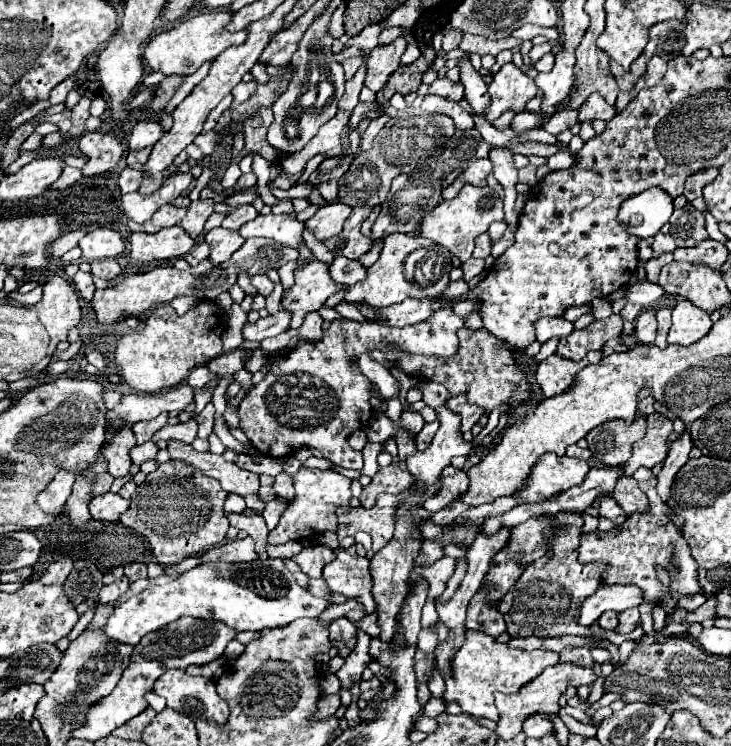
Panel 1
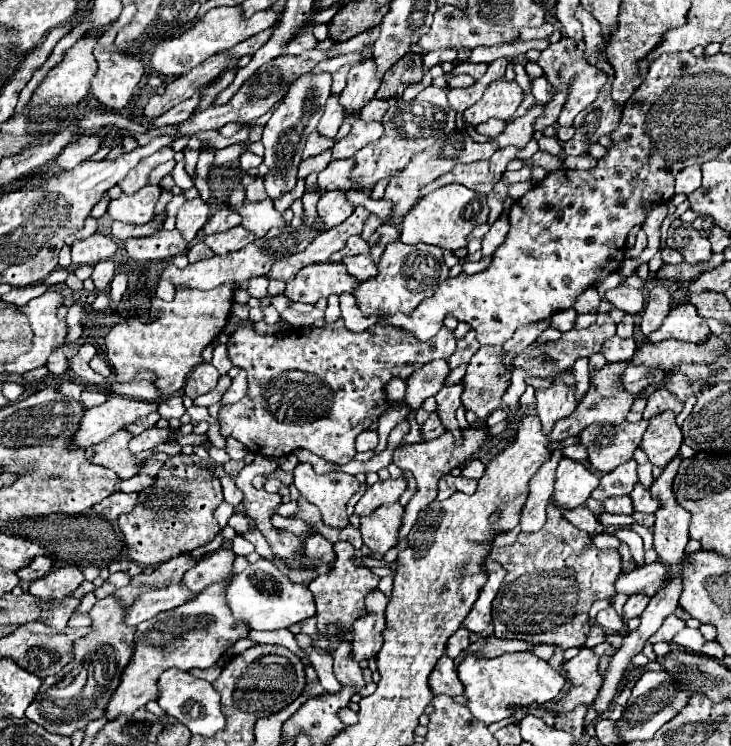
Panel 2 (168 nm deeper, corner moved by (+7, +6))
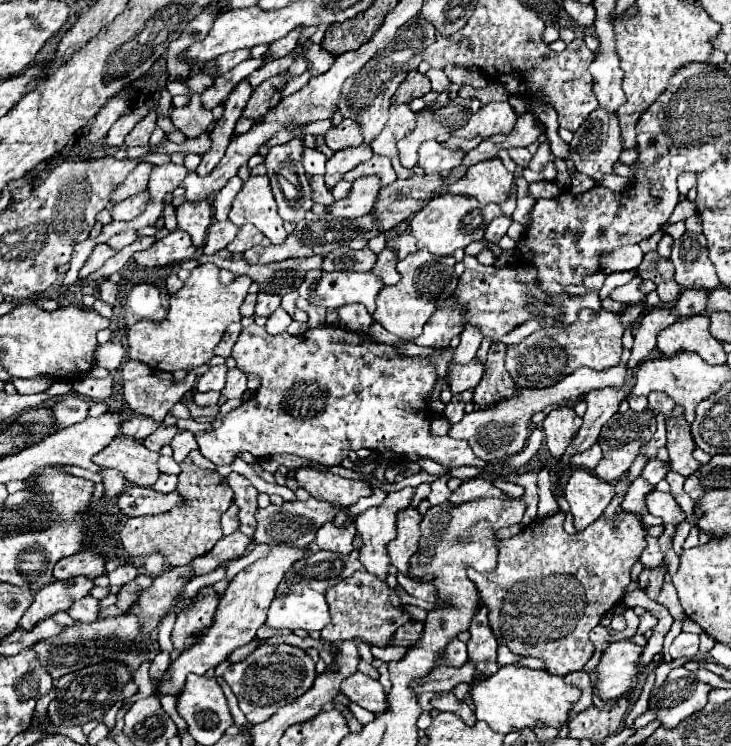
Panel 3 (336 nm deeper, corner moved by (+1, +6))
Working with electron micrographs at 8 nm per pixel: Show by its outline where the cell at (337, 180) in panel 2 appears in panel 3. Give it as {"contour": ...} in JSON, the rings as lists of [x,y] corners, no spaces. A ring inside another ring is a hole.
{"contour":[[[374,154],[370,160],[358,164],[356,168],[352,168],[348,174],[342,176],[342,180],[354,182],[356,178],[360,178],[360,176],[370,176],[370,174],[376,174],[376,176],[380,178],[382,186],[388,186],[390,182],[396,180],[396,172],[394,172],[390,160],[384,158],[384,156],[378,156],[378,154]]]}

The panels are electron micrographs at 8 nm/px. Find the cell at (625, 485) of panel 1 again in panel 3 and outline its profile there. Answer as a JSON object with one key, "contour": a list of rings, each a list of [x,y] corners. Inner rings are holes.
{"contour":[[[652,490],[646,496],[646,506],[652,516],[660,516],[664,524],[680,524],[684,520],[684,512],[678,506],[678,502],[672,498],[672,494],[664,494],[658,490]]]}

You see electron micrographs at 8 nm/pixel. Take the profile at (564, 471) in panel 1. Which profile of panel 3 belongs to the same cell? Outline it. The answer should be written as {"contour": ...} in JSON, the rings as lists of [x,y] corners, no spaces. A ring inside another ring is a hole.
{"contour":[[[576,468],[564,486],[564,498],[568,500],[570,512],[574,514],[576,530],[584,530],[594,520],[598,520],[612,496],[614,484],[602,482],[584,468]]]}

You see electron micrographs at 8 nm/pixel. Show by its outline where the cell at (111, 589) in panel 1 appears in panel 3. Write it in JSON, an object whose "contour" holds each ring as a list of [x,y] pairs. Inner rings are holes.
{"contour":[[[136,576],[134,580],[126,582],[120,592],[116,594],[118,600],[116,600],[116,606],[122,608],[124,612],[130,608],[130,604],[136,600],[136,592],[140,592],[142,588],[148,588],[152,584],[152,576]]]}

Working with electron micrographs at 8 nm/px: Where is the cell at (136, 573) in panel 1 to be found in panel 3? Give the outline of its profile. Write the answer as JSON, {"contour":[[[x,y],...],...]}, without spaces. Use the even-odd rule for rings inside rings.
{"contour":[[[122,564],[122,566],[118,566],[114,572],[108,574],[110,584],[118,584],[118,586],[122,586],[124,582],[130,582],[130,580],[136,578],[136,576],[138,576],[138,570],[136,570],[132,564]]]}

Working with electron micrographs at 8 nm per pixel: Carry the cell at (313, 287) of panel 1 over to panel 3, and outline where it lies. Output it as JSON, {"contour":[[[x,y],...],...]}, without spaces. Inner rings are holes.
{"contour":[[[322,272],[322,278],[316,282],[308,300],[324,308],[340,308],[350,302],[360,302],[372,314],[376,308],[376,294],[382,286],[384,282],[370,272]]]}

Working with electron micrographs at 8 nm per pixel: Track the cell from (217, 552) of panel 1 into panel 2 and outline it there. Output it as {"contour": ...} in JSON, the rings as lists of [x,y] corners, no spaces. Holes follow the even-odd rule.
{"contour":[[[220,548],[212,554],[206,554],[204,560],[196,564],[196,568],[184,574],[182,582],[188,586],[188,590],[192,590],[192,594],[200,594],[206,586],[220,582],[230,574],[234,558],[236,556],[230,548]]]}

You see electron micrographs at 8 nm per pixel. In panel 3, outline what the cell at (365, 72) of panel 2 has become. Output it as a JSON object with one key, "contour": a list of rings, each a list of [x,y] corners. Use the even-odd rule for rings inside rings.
{"contour":[[[344,118],[338,126],[332,126],[326,132],[326,144],[336,152],[342,150],[344,146],[358,146],[362,144],[364,134],[362,134],[362,126],[350,118]]]}

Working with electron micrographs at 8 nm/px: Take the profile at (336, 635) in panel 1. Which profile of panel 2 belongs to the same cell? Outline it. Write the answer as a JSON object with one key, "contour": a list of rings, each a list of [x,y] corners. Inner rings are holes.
{"contour":[[[342,640],[338,650],[332,652],[334,658],[334,676],[342,686],[354,686],[356,694],[366,686],[366,680],[362,676],[362,668],[350,658],[350,642]]]}

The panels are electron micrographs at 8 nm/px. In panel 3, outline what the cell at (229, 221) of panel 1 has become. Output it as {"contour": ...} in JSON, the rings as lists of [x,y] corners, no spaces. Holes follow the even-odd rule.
{"contour":[[[224,220],[224,222],[214,222],[210,228],[208,228],[208,236],[206,236],[206,244],[202,248],[204,254],[214,254],[222,248],[228,246],[228,242],[232,242],[238,234],[238,226],[232,224],[230,220]]]}

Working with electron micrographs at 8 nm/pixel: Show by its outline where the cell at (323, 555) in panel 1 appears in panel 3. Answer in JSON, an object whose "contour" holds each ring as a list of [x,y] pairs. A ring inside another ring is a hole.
{"contour":[[[326,522],[318,532],[316,532],[316,546],[320,550],[330,550],[330,552],[338,552],[338,554],[350,554],[352,548],[352,538],[354,538],[354,530],[356,526],[350,526],[346,530],[334,526],[332,522]]]}

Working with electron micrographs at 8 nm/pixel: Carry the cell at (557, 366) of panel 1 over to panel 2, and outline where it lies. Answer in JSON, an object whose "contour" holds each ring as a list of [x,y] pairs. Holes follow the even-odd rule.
{"contour":[[[562,372],[554,376],[554,386],[548,390],[536,392],[536,412],[542,422],[542,432],[550,434],[554,428],[554,422],[568,418],[574,408],[576,408],[576,398],[574,398],[574,376],[572,372]]]}

